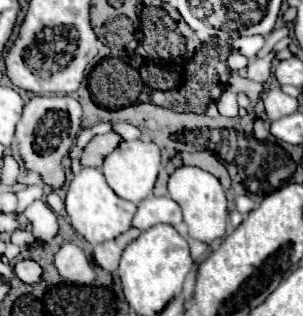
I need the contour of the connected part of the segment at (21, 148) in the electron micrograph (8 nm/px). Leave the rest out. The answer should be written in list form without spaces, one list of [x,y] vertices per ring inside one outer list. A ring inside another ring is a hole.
[[[36,96],[26,102],[22,118],[16,126],[16,154],[26,170],[38,172],[44,186],[60,190],[66,184],[66,168],[62,160],[68,156],[82,130],[82,106],[72,96]]]

